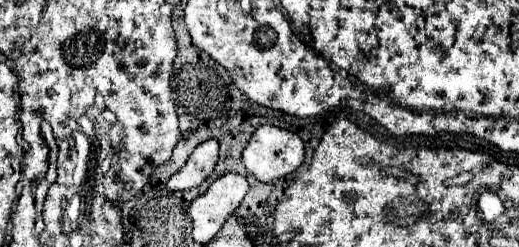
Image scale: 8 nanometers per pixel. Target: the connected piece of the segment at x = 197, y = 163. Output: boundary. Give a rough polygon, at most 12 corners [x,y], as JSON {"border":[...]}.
{"border":[[217,140],[191,152],[167,180],[169,190],[189,190],[211,176],[219,158]]}

